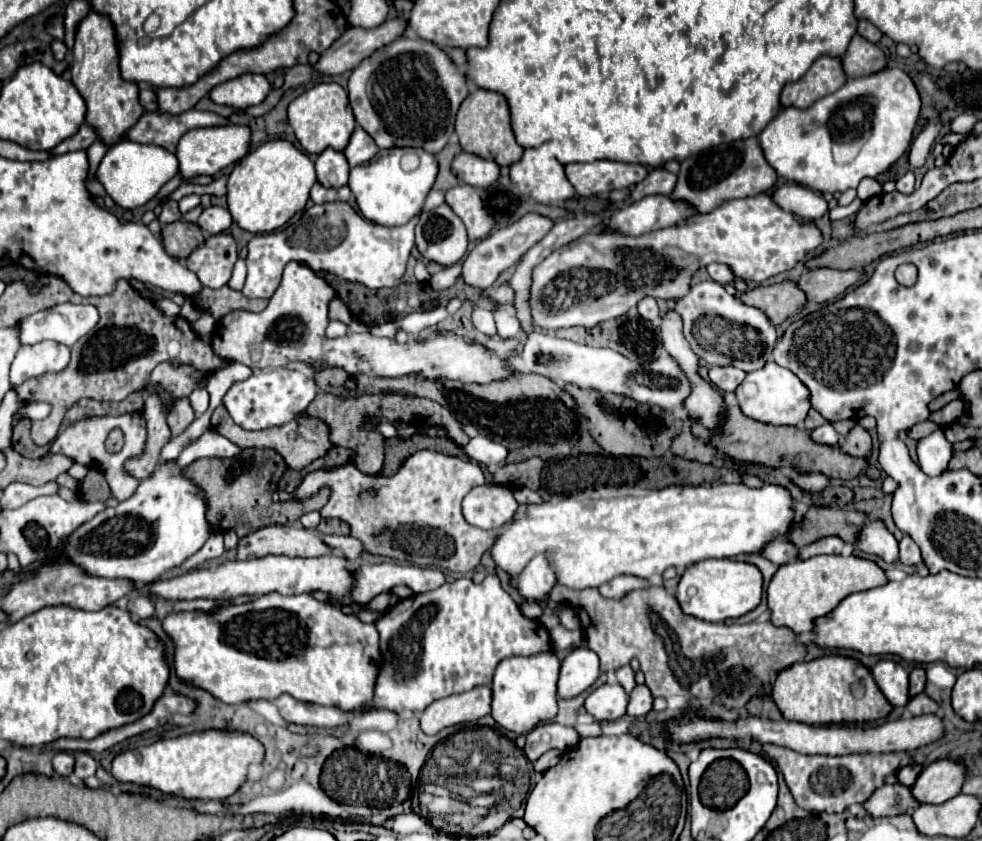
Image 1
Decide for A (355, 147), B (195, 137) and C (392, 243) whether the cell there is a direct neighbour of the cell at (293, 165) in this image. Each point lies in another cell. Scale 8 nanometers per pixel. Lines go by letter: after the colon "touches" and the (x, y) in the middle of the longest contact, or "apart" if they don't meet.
A: apart
B: touches (241, 158)
C: touches (274, 230)

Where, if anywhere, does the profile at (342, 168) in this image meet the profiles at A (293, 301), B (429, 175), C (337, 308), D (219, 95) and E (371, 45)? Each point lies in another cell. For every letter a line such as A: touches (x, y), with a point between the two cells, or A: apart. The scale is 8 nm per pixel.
A: apart
B: touches (348, 175)
C: apart
D: apart
E: apart

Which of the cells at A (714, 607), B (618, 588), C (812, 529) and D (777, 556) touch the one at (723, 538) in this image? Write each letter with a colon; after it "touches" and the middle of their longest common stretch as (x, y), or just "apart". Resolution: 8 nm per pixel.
A: touches (707, 558)
B: touches (624, 574)
C: touches (792, 527)
D: touches (771, 541)

